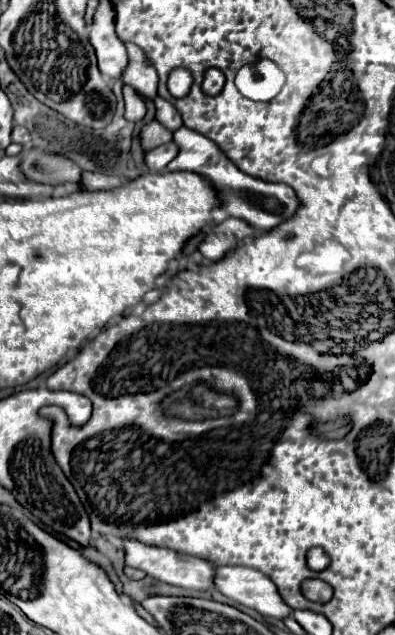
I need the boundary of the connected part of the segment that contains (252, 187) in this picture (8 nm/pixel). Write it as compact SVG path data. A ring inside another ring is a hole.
M183 125L173 132L173 141L178 144L180 152L168 164L168 170L172 170L172 172L174 170L188 170L188 172L198 172L198 174L206 176L214 184L214 188L218 190L218 196L222 200L222 210L226 210L230 216L242 218L242 220L250 222L254 228L272 230L296 214L300 200L296 198L296 192L290 186L264 182L264 180L258 180L258 178L252 178L252 176L240 172L220 152L220 148L212 140L208 140L206 136L202 136L202 134L198 134L198 132Z

